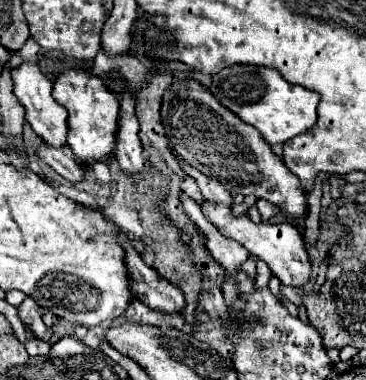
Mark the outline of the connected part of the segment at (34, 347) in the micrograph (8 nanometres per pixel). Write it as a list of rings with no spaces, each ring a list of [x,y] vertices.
[[[27,338],[27,342],[23,342],[23,346],[29,352],[29,356],[39,356],[39,354],[47,354],[49,352],[49,344],[39,342],[35,338]]]

